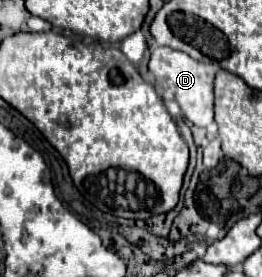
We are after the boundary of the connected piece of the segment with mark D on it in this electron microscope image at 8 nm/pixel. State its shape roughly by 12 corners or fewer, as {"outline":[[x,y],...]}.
{"outline":[[158,46],[148,70],[194,126],[214,122],[214,60]]}

